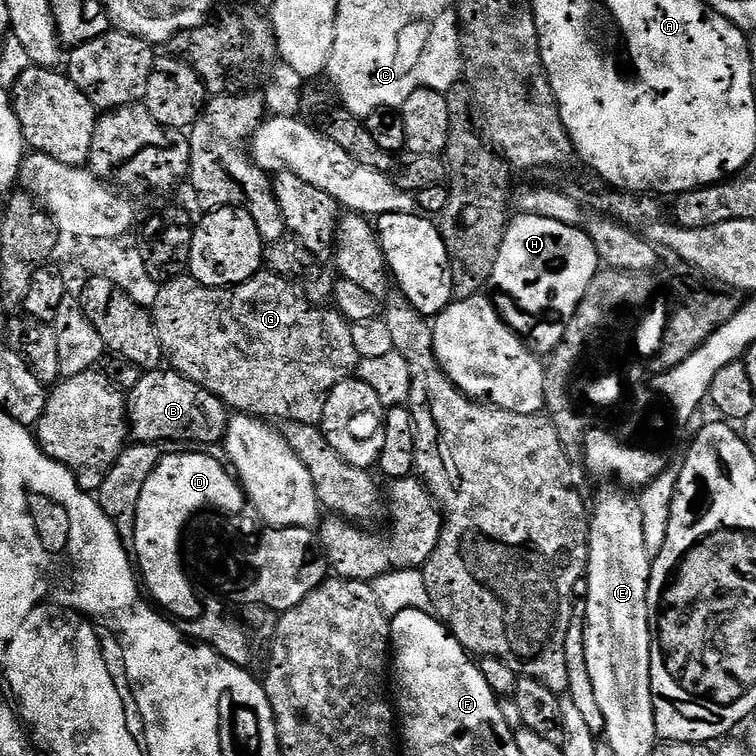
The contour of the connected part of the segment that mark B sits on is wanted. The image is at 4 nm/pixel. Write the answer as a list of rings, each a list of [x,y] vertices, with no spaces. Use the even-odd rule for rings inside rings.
[[[148,370],[126,396],[126,419],[133,441],[163,445],[164,440],[193,440],[193,445],[219,445],[228,429],[229,409],[210,390],[175,370]]]

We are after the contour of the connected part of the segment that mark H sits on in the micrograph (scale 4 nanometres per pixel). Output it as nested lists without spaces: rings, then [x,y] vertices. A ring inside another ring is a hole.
[[[531,214],[513,215],[504,231],[502,246],[498,250],[498,262],[494,262],[490,288],[496,293],[491,293],[490,299],[509,328],[515,325],[532,328],[532,336],[527,339],[527,343],[537,353],[548,354],[560,343],[564,325],[582,302],[583,296],[588,293],[588,287],[601,268],[600,255],[594,250],[594,242],[590,242],[583,227],[566,225]]]

